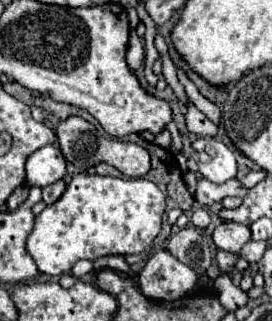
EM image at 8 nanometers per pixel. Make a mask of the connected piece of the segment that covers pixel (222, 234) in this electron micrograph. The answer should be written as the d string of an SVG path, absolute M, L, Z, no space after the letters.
M222 223L214 229L212 241L218 251L236 255L250 241L250 229L240 223Z

